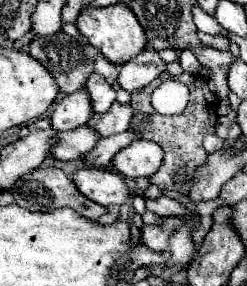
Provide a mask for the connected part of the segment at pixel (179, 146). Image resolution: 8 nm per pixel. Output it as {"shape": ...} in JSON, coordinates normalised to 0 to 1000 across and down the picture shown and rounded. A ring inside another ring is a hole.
{"shape":[[[737,255],[721,269],[688,269],[713,276],[745,297],[761,297],[769,311],[769,346],[761,346],[761,374],[745,381],[745,395],[729,402],[696,402],[696,409],[664,409],[640,402],[640,430],[534,430],[526,458],[543,458],[559,472],[559,486],[599,486],[640,500],[664,521],[664,563],[640,591],[640,605],[623,605],[607,619],[607,640],[640,647],[648,661],[680,661],[680,668],[721,668],[721,675],[761,682],[777,647],[773,626],[802,584],[818,584],[842,556],[842,535],[818,514],[818,493],[842,465],[874,458],[874,423],[883,423],[883,346],[842,318],[834,276],[802,255]],[[729,584],[753,584],[757,629],[753,640],[713,640],[696,619],[713,612],[713,598]]]}

